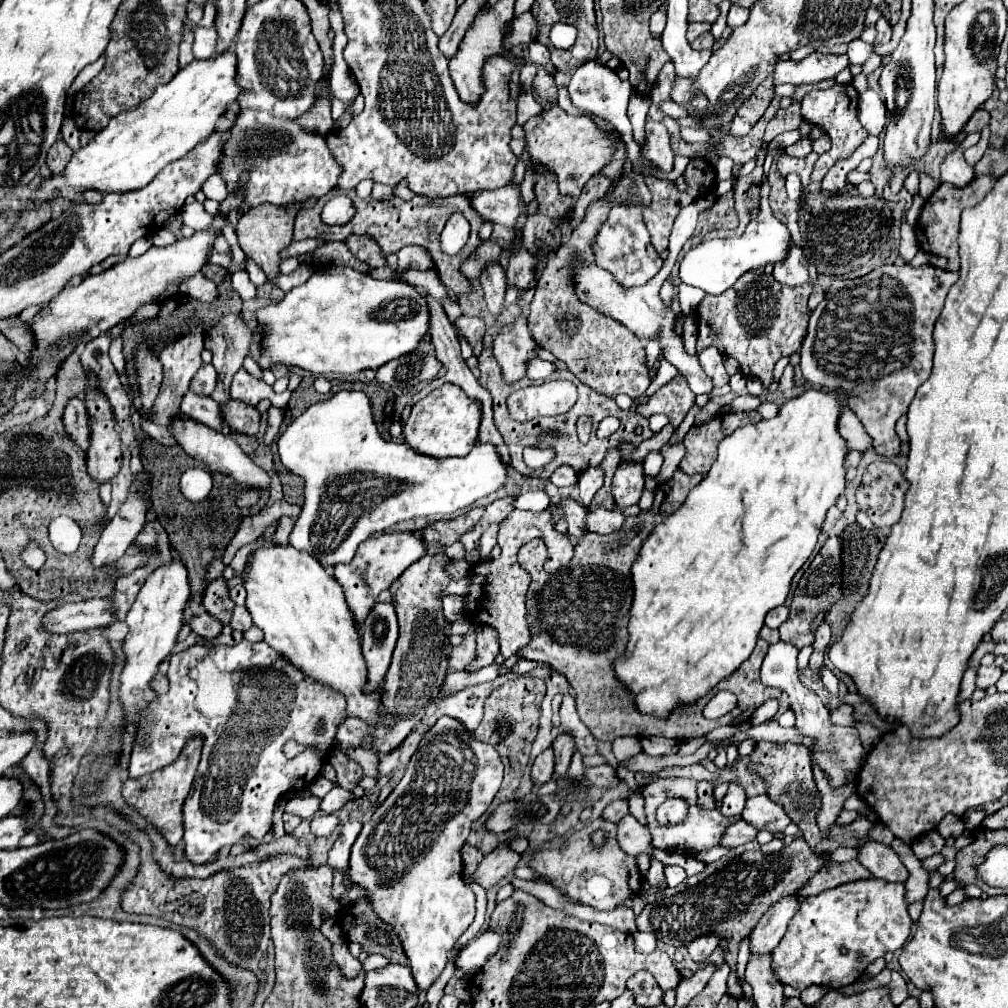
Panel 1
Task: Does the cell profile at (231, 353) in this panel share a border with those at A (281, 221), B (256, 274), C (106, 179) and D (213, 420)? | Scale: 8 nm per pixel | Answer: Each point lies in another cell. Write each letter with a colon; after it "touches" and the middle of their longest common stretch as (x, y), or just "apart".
A: apart
B: apart
C: apart
D: touches (214, 401)

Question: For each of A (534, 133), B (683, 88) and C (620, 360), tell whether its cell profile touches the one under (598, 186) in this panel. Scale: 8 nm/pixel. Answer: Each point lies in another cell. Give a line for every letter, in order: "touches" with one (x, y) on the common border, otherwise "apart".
A: touches (584, 184)
B: apart
C: touches (592, 203)

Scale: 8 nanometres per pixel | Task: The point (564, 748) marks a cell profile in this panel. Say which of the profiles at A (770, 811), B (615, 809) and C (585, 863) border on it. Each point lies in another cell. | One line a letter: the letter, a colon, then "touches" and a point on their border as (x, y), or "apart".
A: apart
B: apart
C: apart

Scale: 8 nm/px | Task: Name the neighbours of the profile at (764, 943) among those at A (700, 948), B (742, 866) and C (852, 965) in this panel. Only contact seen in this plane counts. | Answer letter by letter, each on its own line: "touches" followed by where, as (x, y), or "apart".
A: apart
B: touches (768, 908)
C: touches (788, 924)

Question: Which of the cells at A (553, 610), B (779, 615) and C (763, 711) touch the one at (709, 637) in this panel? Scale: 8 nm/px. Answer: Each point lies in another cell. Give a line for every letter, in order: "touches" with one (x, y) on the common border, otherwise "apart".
A: touches (629, 614)
B: touches (770, 610)
C: apart

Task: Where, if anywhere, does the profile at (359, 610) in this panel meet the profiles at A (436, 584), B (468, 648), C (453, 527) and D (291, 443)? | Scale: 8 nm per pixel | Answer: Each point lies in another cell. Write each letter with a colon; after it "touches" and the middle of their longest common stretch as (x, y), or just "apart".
A: touches (404, 570)
B: apart
C: touches (422, 538)
D: touches (354, 552)

